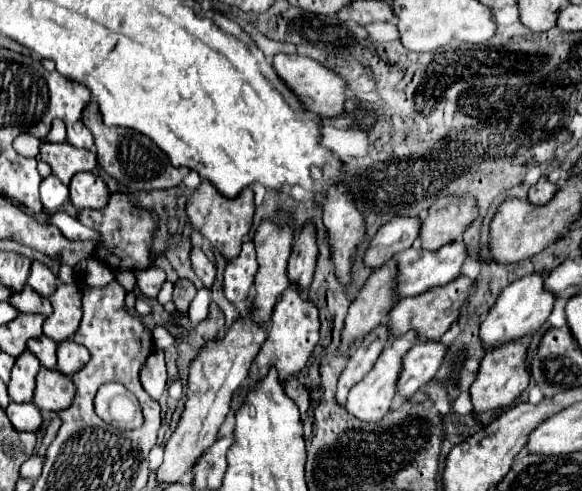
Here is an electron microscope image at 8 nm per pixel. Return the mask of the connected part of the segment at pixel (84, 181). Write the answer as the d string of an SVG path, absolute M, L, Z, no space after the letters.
M76 173L70 181L70 201L76 209L102 209L110 199L110 191L100 175Z

